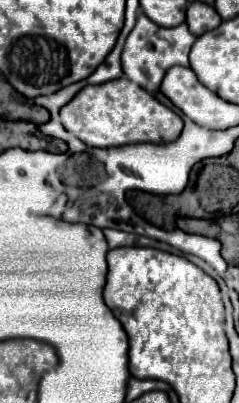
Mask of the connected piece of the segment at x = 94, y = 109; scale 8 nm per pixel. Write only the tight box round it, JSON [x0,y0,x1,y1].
[60,78,182,148]

